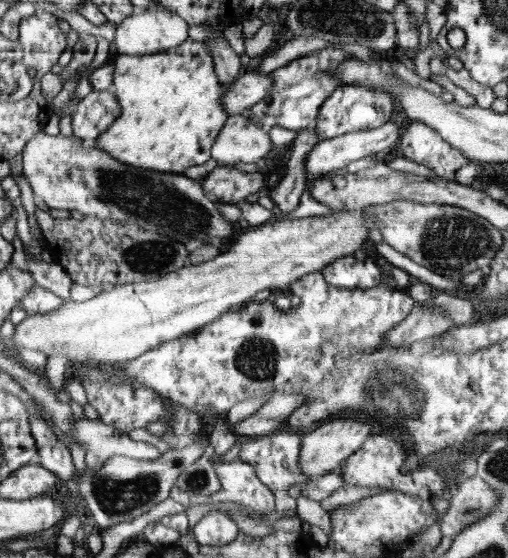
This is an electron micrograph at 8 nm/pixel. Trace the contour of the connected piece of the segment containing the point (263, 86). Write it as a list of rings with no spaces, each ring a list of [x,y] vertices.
[[[246,71],[242,76],[238,76],[227,90],[223,86],[224,97],[221,104],[228,112],[228,116],[243,115],[270,93],[272,85],[274,84],[272,84],[270,73]]]

